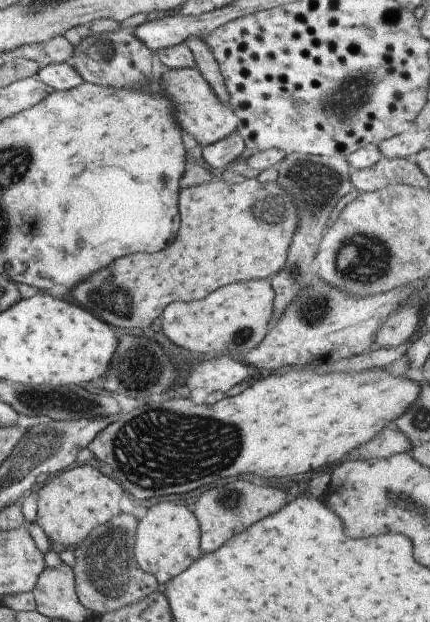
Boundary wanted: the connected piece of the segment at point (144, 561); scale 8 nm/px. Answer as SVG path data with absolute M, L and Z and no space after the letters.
M170 502L155 503L148 507L146 515L136 524L133 554L135 566L152 574L160 587L182 573L202 554L199 549L199 525L192 510Z

